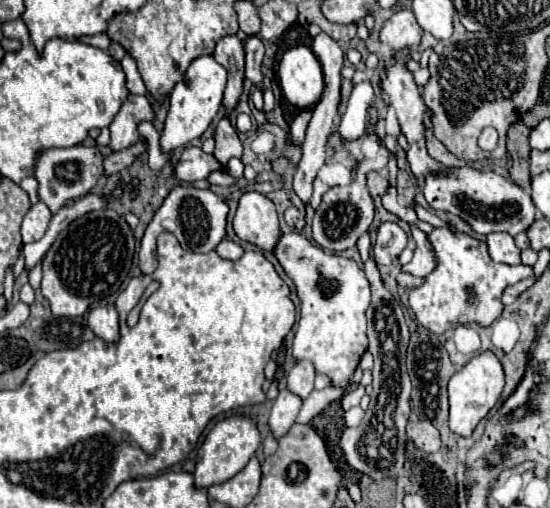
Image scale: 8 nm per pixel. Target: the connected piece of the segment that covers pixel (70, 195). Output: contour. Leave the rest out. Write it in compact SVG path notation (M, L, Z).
M76 145L76 147L68 147L68 149L56 149L56 151L44 151L44 155L38 159L34 175L38 181L40 201L44 201L50 207L50 211L56 213L68 201L80 199L80 197L90 193L90 189L96 185L96 181L104 175L102 155L96 147L86 147L86 145Z

